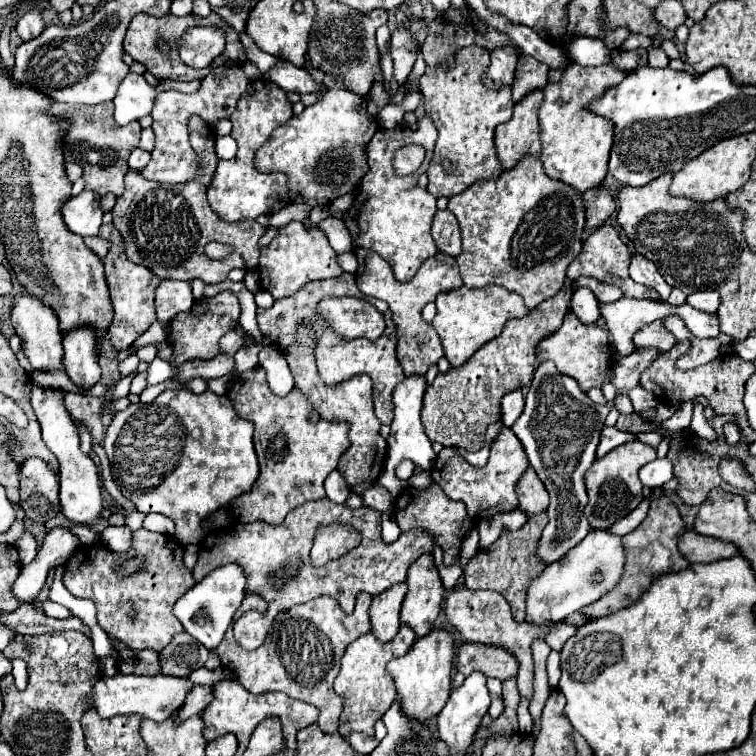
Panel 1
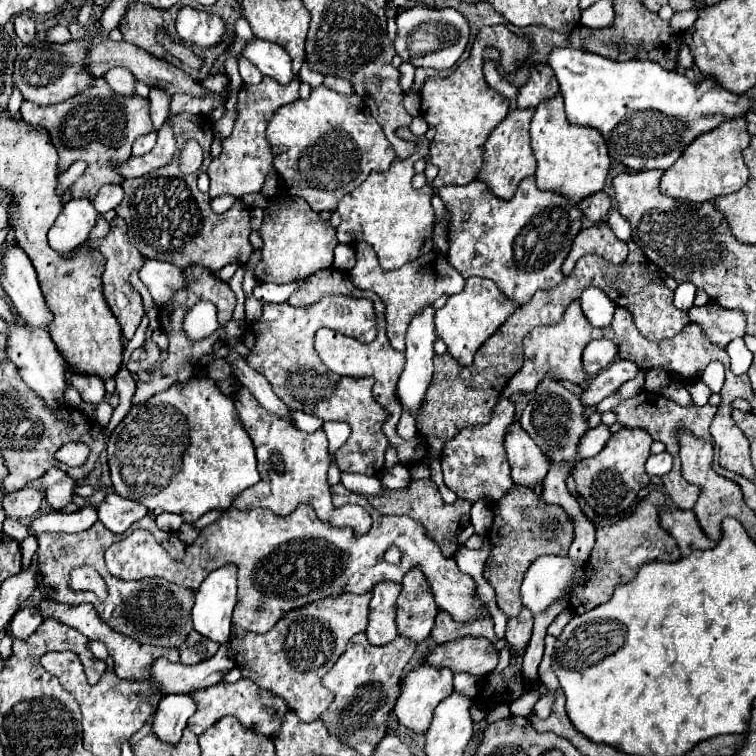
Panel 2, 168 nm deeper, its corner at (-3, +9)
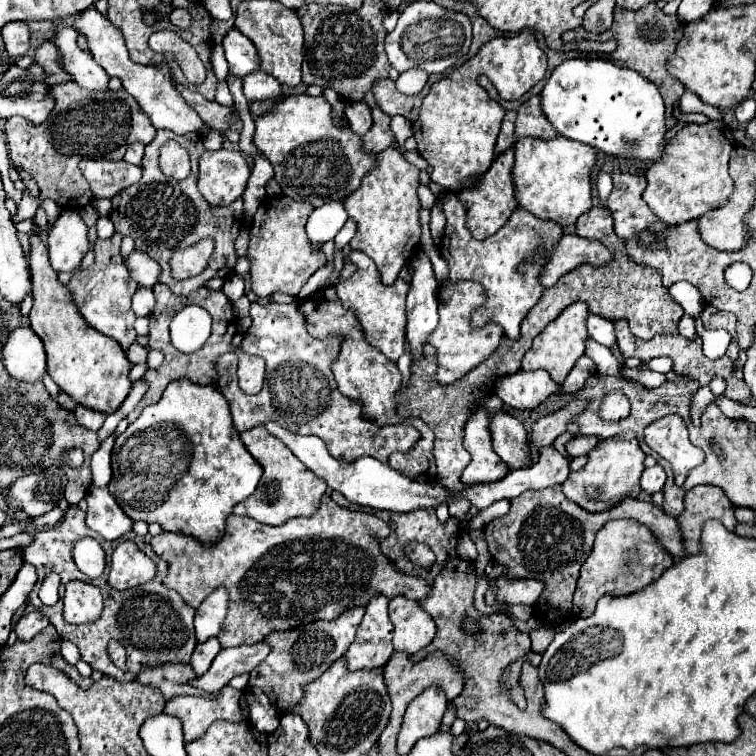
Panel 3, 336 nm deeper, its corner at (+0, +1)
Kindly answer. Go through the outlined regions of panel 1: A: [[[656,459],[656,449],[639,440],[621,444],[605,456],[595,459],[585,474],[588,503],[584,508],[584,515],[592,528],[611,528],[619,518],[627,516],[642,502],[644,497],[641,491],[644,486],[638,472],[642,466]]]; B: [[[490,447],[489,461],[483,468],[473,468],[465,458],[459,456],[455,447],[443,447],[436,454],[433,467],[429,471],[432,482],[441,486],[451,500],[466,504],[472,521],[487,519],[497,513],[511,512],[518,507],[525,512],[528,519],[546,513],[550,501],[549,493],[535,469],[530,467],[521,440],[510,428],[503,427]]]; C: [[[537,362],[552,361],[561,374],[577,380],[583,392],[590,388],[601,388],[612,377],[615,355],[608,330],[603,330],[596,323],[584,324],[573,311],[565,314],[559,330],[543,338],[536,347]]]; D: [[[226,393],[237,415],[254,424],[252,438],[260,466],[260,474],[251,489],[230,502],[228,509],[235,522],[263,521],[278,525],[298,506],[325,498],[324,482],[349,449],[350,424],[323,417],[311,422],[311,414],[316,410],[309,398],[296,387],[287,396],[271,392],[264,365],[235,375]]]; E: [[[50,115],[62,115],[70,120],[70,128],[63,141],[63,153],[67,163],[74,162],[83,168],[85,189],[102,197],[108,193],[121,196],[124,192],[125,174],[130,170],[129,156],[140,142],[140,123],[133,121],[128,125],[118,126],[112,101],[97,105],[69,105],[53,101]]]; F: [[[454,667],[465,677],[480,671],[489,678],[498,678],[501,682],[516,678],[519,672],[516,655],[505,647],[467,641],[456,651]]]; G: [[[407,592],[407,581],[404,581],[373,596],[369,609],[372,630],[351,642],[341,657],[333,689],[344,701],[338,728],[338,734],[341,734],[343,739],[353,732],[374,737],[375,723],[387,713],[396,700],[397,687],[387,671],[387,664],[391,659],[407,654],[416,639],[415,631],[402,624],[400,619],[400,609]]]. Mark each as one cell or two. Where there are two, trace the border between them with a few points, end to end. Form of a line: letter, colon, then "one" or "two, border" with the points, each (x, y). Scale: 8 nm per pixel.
A: one
B: two, border (529, 466), (516, 484), (515, 493), (518, 506)
C: one
D: one
E: one
F: one
G: two, border (402, 624), (389, 641), (381, 641), (370, 632)

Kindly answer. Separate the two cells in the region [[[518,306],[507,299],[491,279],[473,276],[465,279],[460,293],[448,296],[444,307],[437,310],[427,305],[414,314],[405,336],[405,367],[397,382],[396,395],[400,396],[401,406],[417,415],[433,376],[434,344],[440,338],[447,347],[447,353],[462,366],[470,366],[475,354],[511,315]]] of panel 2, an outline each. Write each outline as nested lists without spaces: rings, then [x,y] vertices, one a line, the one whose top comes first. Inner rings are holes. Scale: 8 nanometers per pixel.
[[[473,276],[465,279],[460,293],[448,296],[444,307],[435,313],[435,332],[447,347],[447,353],[462,366],[470,366],[475,354],[511,315],[518,306],[507,299],[491,279]]]
[[[431,304],[414,314],[405,336],[405,367],[397,382],[396,395],[400,396],[403,409],[409,410],[412,416],[417,415],[433,376],[434,344],[437,340],[435,332],[436,311]]]

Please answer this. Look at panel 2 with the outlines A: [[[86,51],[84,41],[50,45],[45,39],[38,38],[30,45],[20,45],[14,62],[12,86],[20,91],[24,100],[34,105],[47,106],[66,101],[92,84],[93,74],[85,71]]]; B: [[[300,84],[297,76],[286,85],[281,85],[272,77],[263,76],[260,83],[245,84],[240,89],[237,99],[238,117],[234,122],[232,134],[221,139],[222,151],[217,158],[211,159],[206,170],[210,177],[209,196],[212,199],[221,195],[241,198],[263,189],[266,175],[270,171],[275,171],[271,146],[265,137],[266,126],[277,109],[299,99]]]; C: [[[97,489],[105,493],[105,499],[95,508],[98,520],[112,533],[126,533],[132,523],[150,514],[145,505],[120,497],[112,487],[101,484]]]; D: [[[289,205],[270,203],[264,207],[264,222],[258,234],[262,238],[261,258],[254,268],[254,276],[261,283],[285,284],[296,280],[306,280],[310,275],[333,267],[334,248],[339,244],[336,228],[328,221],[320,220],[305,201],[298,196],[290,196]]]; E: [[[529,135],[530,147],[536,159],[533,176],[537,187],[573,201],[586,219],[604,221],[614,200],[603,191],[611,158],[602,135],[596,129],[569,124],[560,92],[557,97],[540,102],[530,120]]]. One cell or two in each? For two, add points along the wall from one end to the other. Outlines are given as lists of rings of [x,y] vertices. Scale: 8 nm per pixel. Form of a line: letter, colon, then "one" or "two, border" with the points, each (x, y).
A: one
B: one
C: one
D: one
E: two, border (602, 191), (599, 190), (586, 196), (577, 204)

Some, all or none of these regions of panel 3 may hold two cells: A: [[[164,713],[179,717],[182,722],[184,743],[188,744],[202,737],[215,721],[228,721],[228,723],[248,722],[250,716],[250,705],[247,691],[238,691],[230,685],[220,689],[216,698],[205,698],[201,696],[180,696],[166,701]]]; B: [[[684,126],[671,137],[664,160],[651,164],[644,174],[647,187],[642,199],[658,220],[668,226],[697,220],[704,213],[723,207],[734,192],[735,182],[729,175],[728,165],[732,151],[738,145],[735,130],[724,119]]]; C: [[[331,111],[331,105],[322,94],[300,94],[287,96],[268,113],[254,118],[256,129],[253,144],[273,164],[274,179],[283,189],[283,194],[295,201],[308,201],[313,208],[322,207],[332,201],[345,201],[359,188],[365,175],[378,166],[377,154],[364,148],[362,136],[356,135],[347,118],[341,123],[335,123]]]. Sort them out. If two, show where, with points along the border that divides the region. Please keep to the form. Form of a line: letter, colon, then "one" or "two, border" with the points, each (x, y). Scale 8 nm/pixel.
A: one
B: one
C: one

